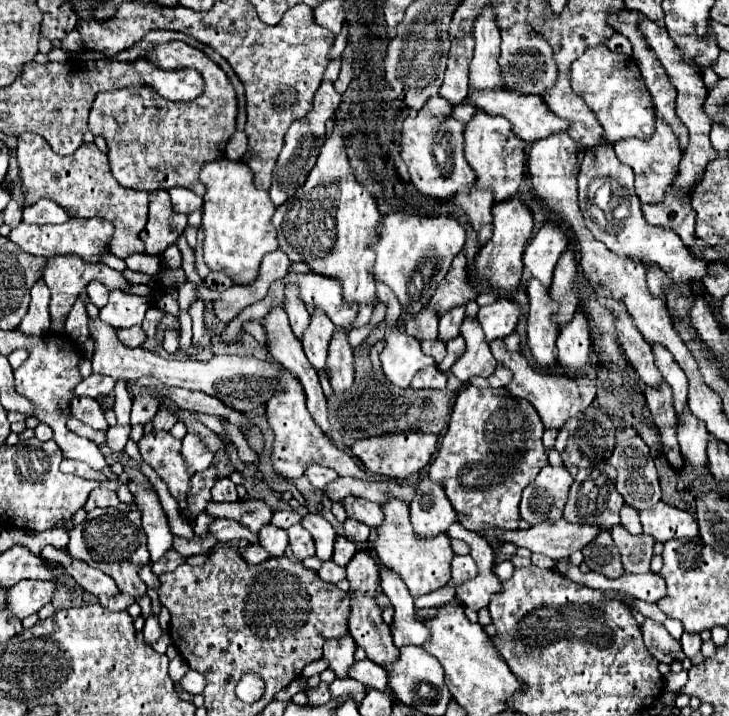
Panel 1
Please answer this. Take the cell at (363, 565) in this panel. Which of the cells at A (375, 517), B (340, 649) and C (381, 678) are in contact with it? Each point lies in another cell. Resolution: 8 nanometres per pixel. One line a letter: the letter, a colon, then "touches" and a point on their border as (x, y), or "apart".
A: apart
B: touches (352, 637)
C: touches (376, 662)

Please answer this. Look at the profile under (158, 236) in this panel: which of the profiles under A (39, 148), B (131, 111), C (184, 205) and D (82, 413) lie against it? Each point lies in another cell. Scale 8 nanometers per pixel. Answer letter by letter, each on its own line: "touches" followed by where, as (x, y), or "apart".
A: touches (145, 224)
B: touches (158, 189)
C: touches (171, 205)
D: apart

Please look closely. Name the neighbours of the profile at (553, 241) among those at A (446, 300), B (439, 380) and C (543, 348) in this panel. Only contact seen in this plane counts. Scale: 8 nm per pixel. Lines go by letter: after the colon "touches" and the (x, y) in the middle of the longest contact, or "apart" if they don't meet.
A: apart
B: apart
C: touches (541, 282)

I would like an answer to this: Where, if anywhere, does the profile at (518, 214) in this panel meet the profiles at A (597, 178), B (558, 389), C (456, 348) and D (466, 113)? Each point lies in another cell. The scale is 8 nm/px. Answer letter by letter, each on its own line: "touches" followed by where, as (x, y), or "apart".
A: apart
B: apart
C: apart
D: apart

